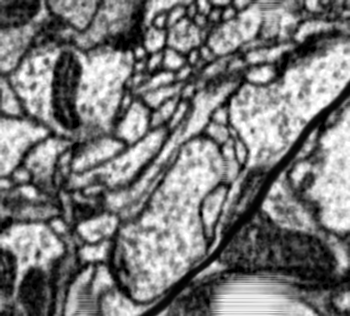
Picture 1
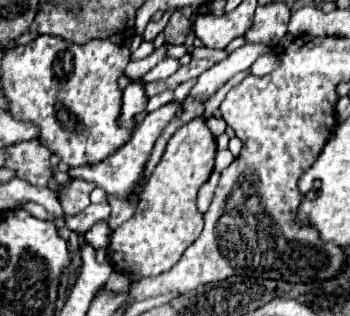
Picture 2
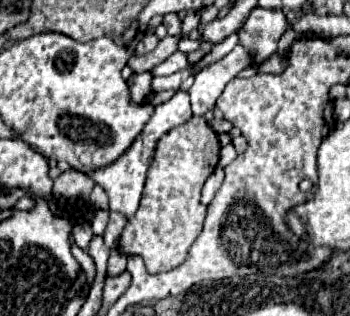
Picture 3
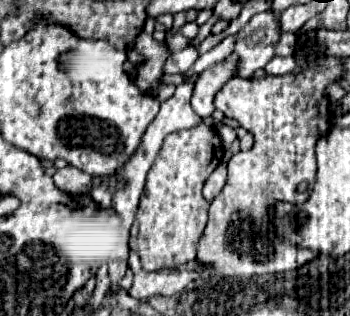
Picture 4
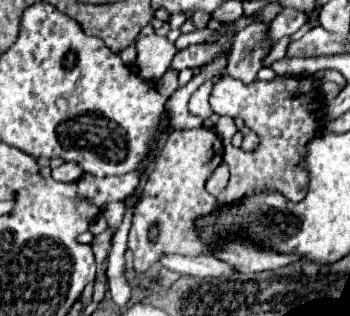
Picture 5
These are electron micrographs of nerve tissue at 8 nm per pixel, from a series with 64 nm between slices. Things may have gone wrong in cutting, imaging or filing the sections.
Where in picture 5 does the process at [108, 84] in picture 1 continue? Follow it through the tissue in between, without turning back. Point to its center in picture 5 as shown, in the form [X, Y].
[55, 93]

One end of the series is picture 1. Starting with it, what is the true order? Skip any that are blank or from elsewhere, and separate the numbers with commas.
1, 2, 3, 4, 5

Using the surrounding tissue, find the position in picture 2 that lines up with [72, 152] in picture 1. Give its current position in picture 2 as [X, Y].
[67, 148]

